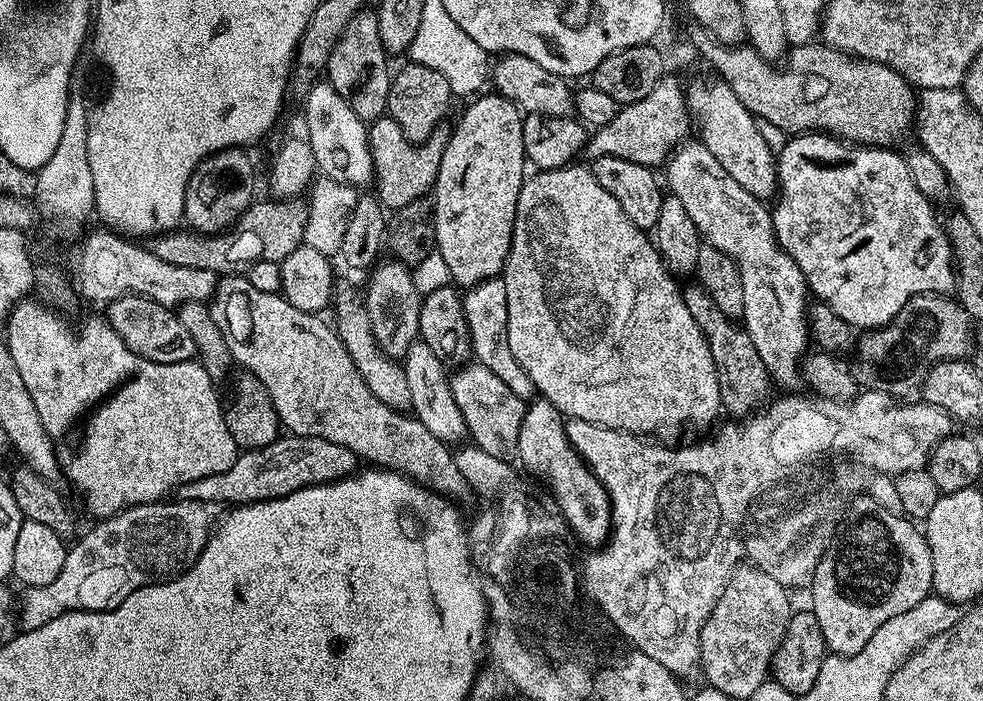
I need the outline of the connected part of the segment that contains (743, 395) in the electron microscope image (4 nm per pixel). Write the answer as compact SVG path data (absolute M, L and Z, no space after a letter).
M698 282L688 283L692 284L683 285L682 288L686 310L690 310L690 315L694 317L694 322L698 322L698 330L702 330L702 334L708 340L710 354L714 358L714 366L718 374L720 402L723 411L725 413L729 412L732 415L729 417L732 418L747 418L760 412L769 403L770 397L773 395L771 392L772 388L774 389L774 381L769 376L762 358L758 358L758 350L754 350L754 342L750 342L750 334L733 317L722 314L722 310L718 310L718 306L714 306L714 298L710 298L710 294L702 285Z

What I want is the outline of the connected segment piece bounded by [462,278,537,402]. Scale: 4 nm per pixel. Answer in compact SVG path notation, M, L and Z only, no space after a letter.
M493 278L474 284L463 293L462 299L475 363L486 366L490 374L498 374L498 378L506 382L506 386L510 386L510 390L514 390L520 400L531 401L537 395L534 382L530 382L530 374L526 374L522 366L518 366L518 358L514 358L514 350L510 350L506 286L503 279Z

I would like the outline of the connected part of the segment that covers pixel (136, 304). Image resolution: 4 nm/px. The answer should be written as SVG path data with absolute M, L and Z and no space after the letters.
M123 296L107 305L106 319L108 325L115 330L118 338L126 342L131 352L137 352L154 362L173 364L186 362L196 356L194 338L190 338L190 330L182 326L179 315L171 307L154 302L149 296Z

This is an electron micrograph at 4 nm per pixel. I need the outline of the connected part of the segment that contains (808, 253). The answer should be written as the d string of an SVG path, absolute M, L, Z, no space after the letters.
M805 132L793 135L778 156L776 166L778 195L774 200L776 208L771 209L776 241L779 242L786 254L790 254L790 258L794 258L794 262L802 270L809 293L819 303L830 306L830 310L834 310L834 314L838 314L838 318L846 321L848 327L853 330L885 328L899 314L902 306L906 306L906 302L910 302L914 297L922 296L926 292L948 294L956 286L952 247L947 234L944 232L943 223L939 219L936 221L936 212L932 209L935 207L920 193L918 186L914 186L914 182L908 173L908 164L903 155L899 151L897 153L891 152L892 150L888 146L849 144L847 140L837 140L835 136L830 136L827 132Z

